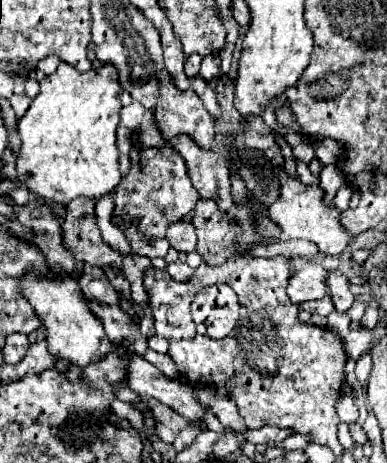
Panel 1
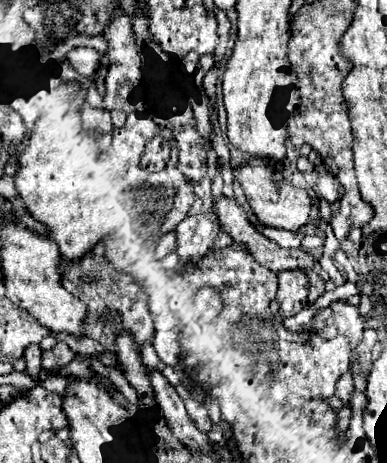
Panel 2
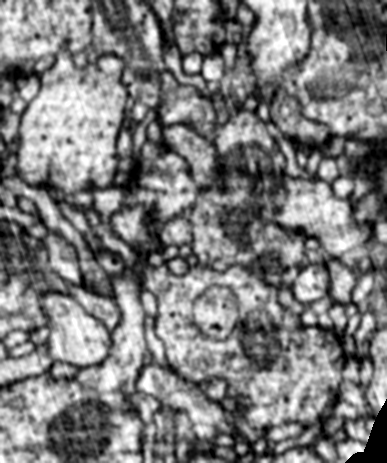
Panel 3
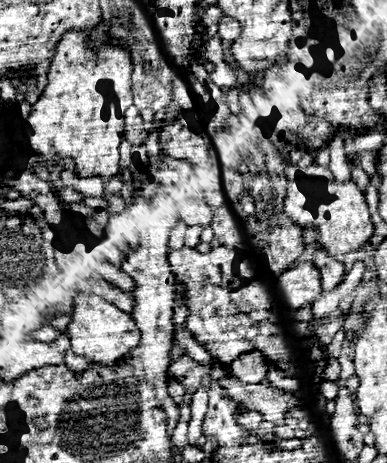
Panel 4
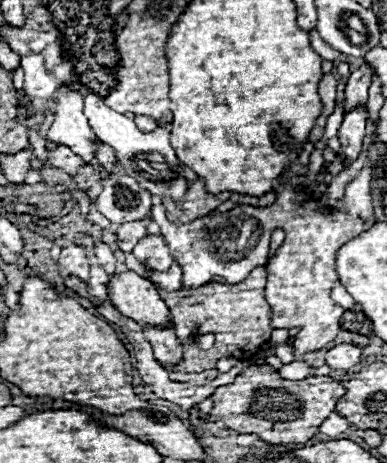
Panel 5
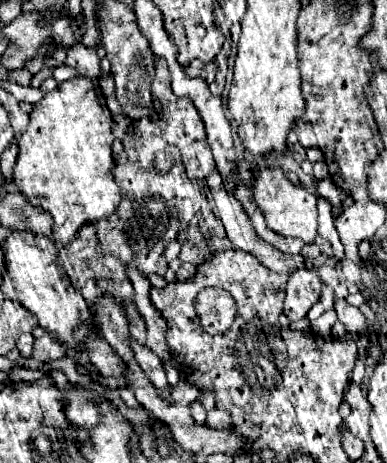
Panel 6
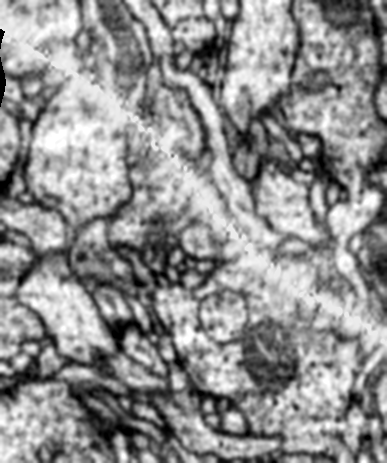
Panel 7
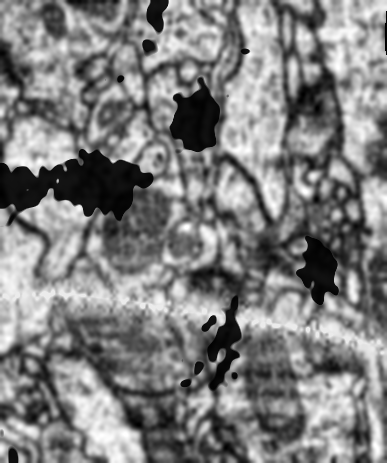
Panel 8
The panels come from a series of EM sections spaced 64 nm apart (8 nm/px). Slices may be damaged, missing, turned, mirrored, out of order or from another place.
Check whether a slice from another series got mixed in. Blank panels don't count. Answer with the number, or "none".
5

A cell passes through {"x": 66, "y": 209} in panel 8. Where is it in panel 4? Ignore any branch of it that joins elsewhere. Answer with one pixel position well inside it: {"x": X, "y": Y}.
{"x": 82, "y": 116}

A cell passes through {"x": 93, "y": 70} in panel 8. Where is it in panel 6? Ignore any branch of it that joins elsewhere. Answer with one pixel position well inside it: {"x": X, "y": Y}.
{"x": 88, "y": 64}

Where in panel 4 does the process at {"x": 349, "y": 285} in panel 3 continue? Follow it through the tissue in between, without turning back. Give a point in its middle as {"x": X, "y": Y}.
{"x": 332, "y": 271}

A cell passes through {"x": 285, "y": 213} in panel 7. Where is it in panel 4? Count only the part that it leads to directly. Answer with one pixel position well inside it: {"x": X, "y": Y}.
{"x": 338, "y": 210}

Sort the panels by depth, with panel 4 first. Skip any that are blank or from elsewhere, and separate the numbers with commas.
4, 3, 1, 7, 6, 2, 8

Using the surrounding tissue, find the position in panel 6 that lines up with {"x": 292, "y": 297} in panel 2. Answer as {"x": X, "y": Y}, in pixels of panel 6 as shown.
{"x": 299, "y": 305}

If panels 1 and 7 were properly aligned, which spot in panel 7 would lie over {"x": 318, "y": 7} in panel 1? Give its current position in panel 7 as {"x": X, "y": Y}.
{"x": 309, "y": 1}

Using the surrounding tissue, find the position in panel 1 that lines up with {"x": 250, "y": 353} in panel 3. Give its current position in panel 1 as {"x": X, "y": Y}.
{"x": 250, "y": 353}

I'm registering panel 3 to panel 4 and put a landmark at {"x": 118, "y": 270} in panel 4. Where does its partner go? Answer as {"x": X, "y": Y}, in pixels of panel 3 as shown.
{"x": 101, "y": 283}

